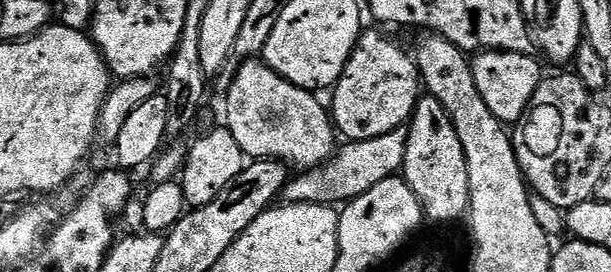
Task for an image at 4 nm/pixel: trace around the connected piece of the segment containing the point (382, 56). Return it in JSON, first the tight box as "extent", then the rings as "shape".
{"extent":[332,28,420,141],"shape":[[[367,28],[358,38],[354,53],[332,89],[332,120],[337,132],[350,141],[376,139],[406,125],[420,96],[417,60],[400,46],[393,45],[384,34],[377,33],[382,31],[374,29]]]}

